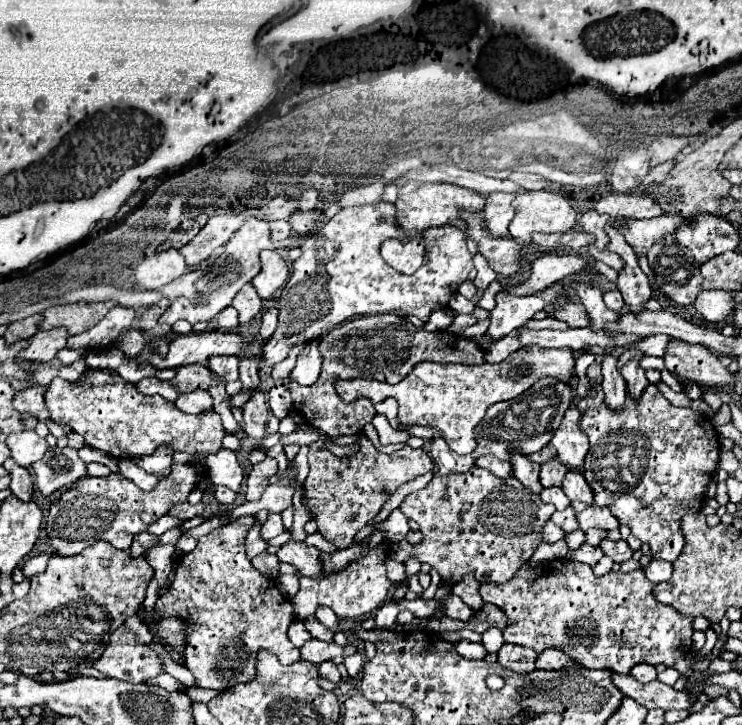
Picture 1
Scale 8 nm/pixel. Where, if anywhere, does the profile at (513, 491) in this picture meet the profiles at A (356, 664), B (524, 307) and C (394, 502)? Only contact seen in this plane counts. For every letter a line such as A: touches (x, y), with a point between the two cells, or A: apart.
A: apart
B: apart
C: touches (419, 489)

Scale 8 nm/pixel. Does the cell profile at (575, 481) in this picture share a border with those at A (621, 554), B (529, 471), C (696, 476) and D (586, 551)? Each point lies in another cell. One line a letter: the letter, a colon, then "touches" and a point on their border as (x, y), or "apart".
A: apart
B: apart
C: touches (589, 485)
D: apart

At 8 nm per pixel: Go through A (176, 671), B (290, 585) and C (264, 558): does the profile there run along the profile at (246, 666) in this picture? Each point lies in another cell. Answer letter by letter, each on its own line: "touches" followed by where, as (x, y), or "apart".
A: touches (193, 675)
B: touches (281, 591)
C: touches (261, 572)

